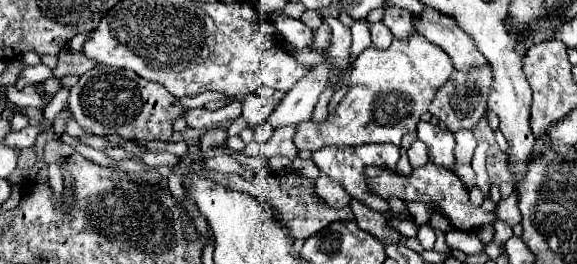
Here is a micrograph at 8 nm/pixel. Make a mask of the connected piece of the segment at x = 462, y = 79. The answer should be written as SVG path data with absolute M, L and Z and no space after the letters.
M480 68L480 70L472 70L468 74L454 70L452 78L440 86L440 90L436 90L434 100L428 108L430 116L434 120L438 120L440 124L444 124L450 132L458 132L458 130L474 130L474 126L480 122L480 118L486 112L486 102L488 102L488 92L492 86L492 68Z

